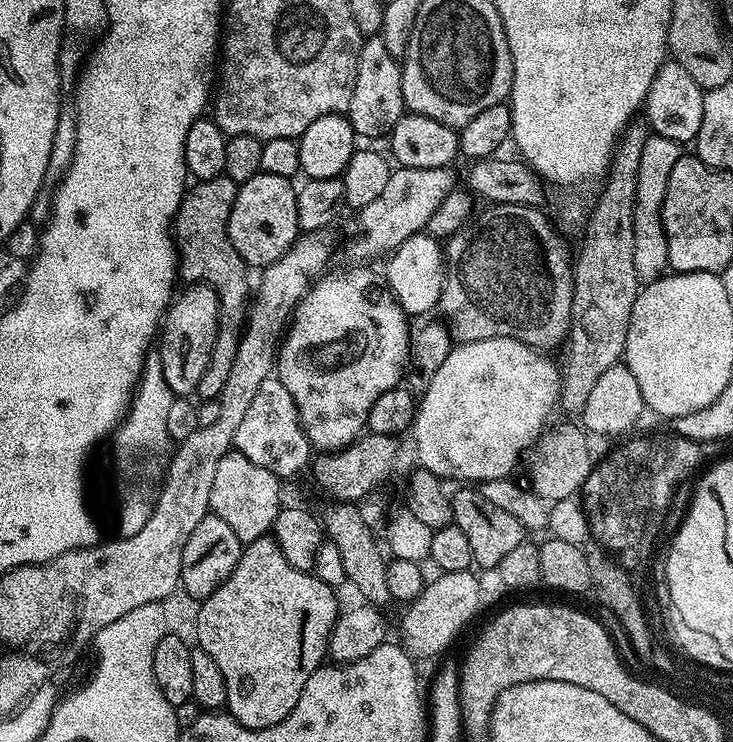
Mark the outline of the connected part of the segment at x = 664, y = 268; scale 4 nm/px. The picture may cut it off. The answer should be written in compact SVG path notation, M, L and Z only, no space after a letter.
M652 134L645 143L637 176L636 209L633 212L634 270L644 282L659 280L669 271L666 234L662 226L662 202L666 198L666 182L670 182L670 170L674 170L674 162L678 162L681 154L682 144L670 138Z

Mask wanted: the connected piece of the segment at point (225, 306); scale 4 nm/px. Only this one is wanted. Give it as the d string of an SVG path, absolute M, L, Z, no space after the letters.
M227 175L216 176L213 180L202 180L193 183L184 193L184 200L176 211L174 221L174 239L178 253L178 276L181 281L188 284L208 284L216 291L220 299L220 325L218 326L218 338L214 338L214 350L210 354L210 366L206 366L206 374L202 374L202 382L198 382L195 395L201 401L219 400L222 394L222 386L226 386L226 378L234 367L234 358L238 358L238 346L240 334L244 331L248 319L250 307L250 284L248 288L248 275L250 269L244 263L244 259L234 250L228 233L230 222L230 210L236 197L238 184Z

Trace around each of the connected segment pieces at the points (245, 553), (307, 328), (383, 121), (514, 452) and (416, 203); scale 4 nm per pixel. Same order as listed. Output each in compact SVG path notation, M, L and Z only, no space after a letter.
M267 535L243 545L234 574L202 601L198 610L196 644L210 654L218 670L222 670L222 678L226 678L227 711L242 726L274 726L294 710L294 702L298 702L306 678L325 663L328 639L338 615L336 596L326 582L311 572L294 570L294 566L286 562L276 539Z
M352 266L349 272L321 275L305 293L292 313L290 323L278 348L275 379L286 386L290 398L296 403L300 425L313 449L341 452L347 444L361 439L368 421L370 406L386 390L397 387L405 379L410 351L409 317L399 302L392 297L387 283L368 266Z
M378 34L367 37L361 43L355 90L346 113L357 137L381 139L391 133L398 119L404 116L406 109L402 98L401 67L401 63L386 50L385 42Z
M486 338L482 342L470 342L469 344L456 344L452 353L438 366L438 374L430 382L424 395L419 397L418 407L414 413L414 419L410 425L410 436L416 439L416 456L419 467L430 470L434 475L447 478L449 481L460 480L456 482L483 482L485 480L507 480L513 475L512 471L516 468L516 463L520 460L520 455L527 453L535 445L545 431L544 423L548 420L548 415L552 412L552 407L556 408L561 396L561 369L556 368L556 364L551 360L551 355L545 354L539 348L531 348L514 338Z
M397 167L390 174L390 182L370 206L358 209L360 216L356 220L356 228L360 233L352 240L352 256L356 262L372 262L375 256L387 257L406 238L417 236L425 231L430 222L430 214L442 206L446 194L454 191L451 167L435 168L434 170L414 170L413 168Z

